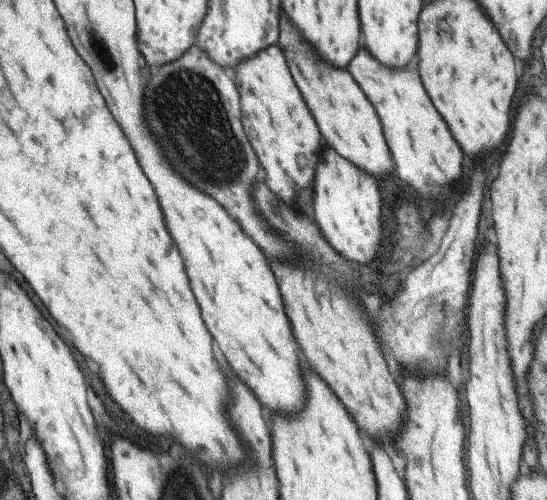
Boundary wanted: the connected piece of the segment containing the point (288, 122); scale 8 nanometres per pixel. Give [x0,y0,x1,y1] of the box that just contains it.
[233,44,324,206]

